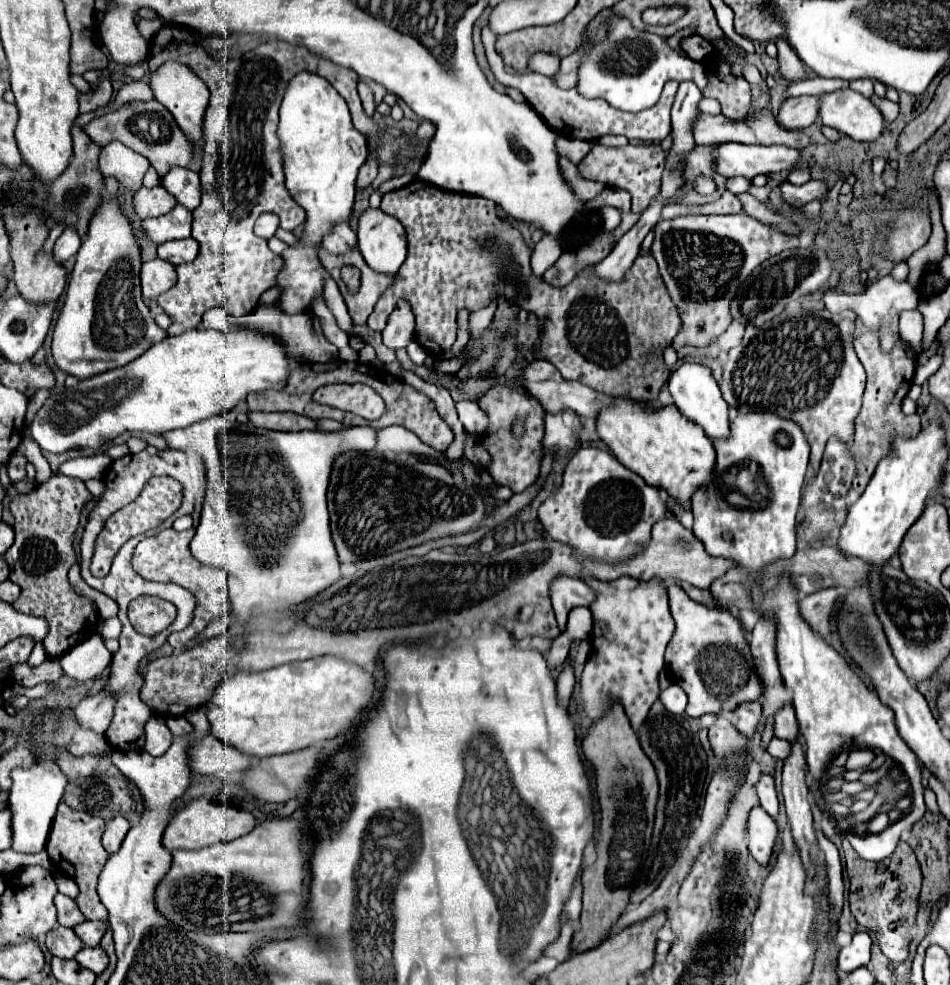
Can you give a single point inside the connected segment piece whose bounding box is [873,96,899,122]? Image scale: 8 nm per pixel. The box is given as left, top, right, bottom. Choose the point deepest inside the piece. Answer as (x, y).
(890, 110)

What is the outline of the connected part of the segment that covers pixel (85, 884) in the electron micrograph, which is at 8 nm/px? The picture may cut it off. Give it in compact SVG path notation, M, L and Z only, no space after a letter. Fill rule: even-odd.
M65 802L59 804L49 840L47 840L47 852L53 864L53 872L59 876L69 876L79 886L79 896L75 898L79 910L85 914L87 920L107 920L107 908L101 904L97 894L97 878L103 870L103 864L109 860L109 854L101 846L101 834L105 830L105 822L93 814L77 812L69 808Z

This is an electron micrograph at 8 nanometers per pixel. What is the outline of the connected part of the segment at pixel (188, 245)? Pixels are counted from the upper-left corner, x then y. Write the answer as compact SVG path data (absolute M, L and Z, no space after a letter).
M193 238L169 240L169 242L159 244L157 254L159 254L159 258L163 258L163 260L175 264L175 266L179 266L183 262L195 260L195 256L199 254L199 244Z

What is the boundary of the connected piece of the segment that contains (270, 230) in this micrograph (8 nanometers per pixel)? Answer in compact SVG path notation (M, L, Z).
M261 214L255 224L255 234L269 240L275 236L277 228L279 228L279 218L275 214Z

